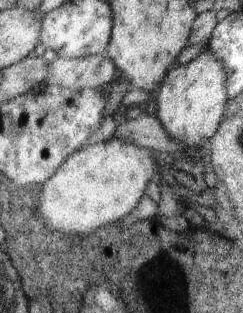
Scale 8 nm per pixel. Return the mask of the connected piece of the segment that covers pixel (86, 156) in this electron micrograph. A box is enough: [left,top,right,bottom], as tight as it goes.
[37,135,159,233]

